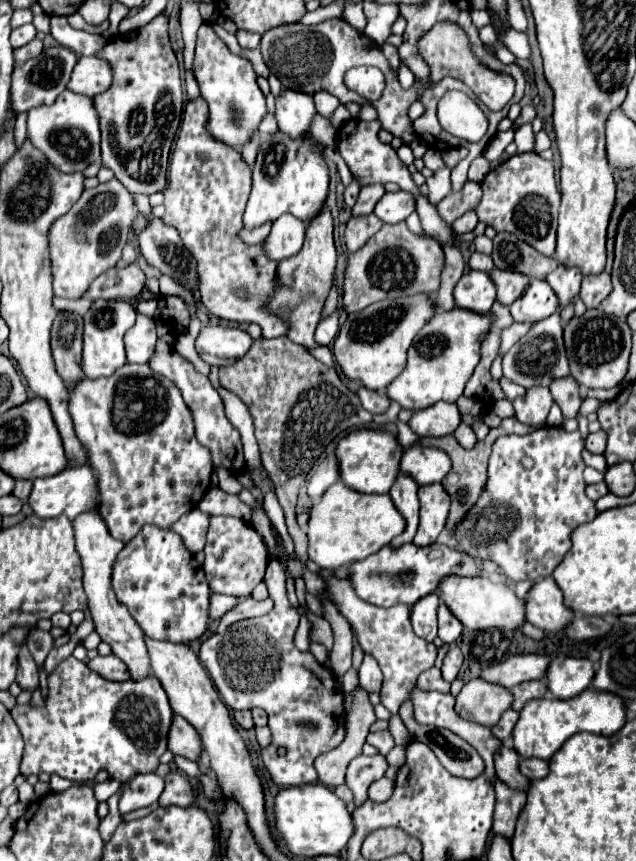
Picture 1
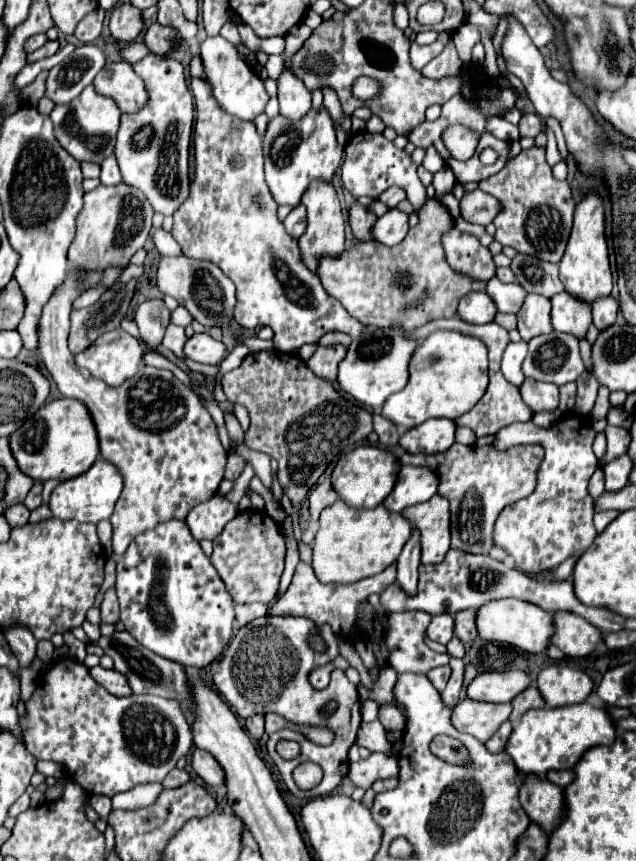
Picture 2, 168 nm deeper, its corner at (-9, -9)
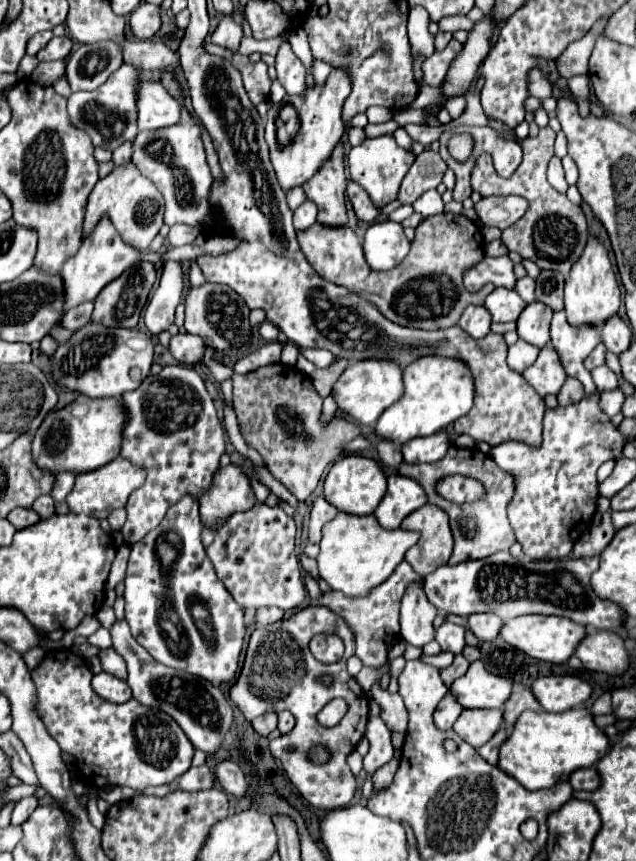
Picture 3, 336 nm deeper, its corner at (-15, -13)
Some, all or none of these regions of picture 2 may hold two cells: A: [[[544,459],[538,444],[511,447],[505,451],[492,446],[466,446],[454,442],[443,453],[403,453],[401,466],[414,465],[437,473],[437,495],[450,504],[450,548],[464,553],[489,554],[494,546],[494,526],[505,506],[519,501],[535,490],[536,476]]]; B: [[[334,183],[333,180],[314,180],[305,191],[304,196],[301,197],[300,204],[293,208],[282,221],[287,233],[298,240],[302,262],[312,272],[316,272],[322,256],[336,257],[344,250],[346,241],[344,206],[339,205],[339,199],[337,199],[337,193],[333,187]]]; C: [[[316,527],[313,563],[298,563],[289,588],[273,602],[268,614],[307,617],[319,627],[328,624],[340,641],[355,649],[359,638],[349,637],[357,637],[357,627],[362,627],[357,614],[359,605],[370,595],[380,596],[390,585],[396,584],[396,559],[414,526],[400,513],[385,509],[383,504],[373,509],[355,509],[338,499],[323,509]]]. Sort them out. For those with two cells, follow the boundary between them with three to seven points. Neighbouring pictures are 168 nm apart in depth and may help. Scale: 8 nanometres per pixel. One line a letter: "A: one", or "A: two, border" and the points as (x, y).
A: one
B: two, border (300, 204), (305, 207), (307, 224), (298, 239)
C: two, border (395, 562), (391, 562), (377, 574), (349, 584), (321, 581), (312, 569), (312, 564)

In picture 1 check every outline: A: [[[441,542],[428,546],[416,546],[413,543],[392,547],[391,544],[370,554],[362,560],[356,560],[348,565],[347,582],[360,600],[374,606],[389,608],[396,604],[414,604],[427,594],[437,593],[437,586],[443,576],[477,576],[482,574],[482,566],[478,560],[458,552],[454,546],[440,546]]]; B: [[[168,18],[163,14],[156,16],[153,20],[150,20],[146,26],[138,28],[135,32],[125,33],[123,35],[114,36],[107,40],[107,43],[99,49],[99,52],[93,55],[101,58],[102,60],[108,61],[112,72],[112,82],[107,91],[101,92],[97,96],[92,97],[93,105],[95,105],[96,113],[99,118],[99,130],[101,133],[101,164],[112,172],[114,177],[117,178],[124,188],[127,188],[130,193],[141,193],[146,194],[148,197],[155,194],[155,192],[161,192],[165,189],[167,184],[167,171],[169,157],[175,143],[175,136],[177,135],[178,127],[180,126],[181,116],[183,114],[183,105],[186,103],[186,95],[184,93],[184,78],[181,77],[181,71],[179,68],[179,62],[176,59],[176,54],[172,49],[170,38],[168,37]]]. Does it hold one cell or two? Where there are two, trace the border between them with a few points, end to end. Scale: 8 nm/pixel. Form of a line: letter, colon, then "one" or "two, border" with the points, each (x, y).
A: one
B: one

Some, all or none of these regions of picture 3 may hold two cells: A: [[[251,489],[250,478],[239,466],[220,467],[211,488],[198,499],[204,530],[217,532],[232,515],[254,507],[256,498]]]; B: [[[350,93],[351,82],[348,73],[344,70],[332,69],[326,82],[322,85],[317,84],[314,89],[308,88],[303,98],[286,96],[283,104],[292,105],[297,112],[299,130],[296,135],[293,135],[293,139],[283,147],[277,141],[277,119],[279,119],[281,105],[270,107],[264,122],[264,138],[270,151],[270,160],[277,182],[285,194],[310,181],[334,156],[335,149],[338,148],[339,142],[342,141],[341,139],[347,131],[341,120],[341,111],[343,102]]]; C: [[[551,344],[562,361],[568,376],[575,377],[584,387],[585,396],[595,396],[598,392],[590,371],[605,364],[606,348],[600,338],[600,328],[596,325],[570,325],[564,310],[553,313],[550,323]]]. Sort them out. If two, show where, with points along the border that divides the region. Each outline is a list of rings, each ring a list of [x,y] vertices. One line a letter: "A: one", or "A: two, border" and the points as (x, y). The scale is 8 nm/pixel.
A: one
B: one
C: two, border (601, 342), (582, 361), (582, 365), (589, 372)

